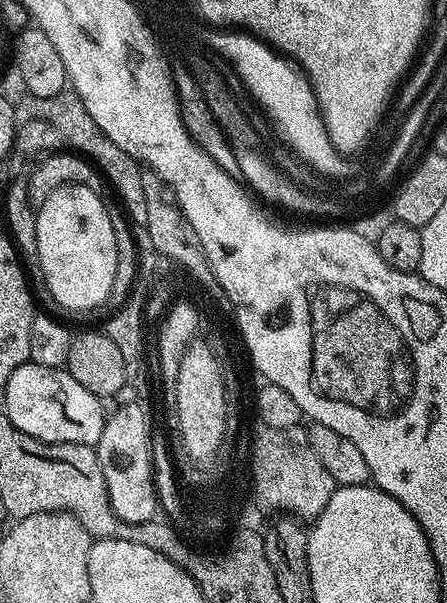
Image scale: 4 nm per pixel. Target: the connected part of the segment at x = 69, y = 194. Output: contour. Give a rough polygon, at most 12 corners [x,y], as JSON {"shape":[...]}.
{"shape":[[56,188],[33,254],[52,300],[111,297],[120,235],[101,198]]}

